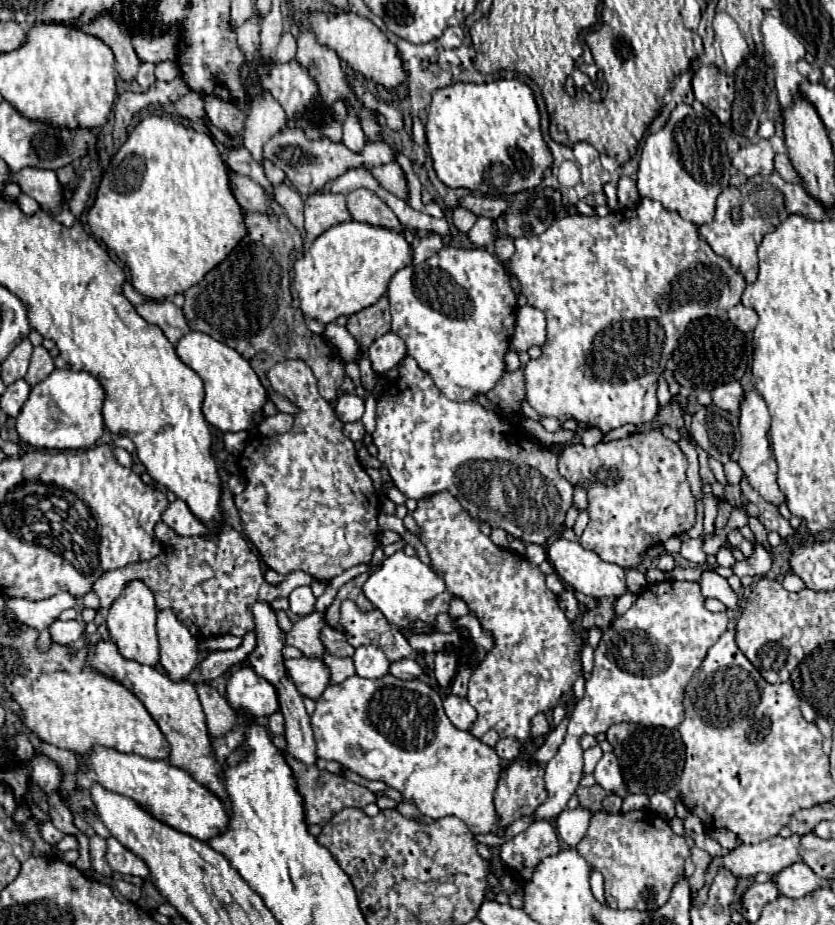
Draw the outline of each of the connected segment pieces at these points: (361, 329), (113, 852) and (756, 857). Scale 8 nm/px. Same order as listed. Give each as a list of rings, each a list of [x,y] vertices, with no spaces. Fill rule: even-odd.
[[[382,296],[374,306],[368,306],[348,318],[348,332],[358,344],[368,348],[376,338],[390,332],[390,308],[388,298]]]
[[[108,838],[106,844],[108,844],[106,862],[110,864],[110,868],[114,872],[148,878],[148,866],[136,854],[132,854],[128,848],[124,848],[116,838]]]
[[[792,834],[790,838],[774,836],[756,846],[740,846],[726,856],[712,858],[712,864],[706,870],[706,882],[710,886],[712,878],[720,870],[720,866],[730,868],[736,878],[752,878],[760,872],[764,874],[780,874],[790,864],[800,862],[800,834]]]

